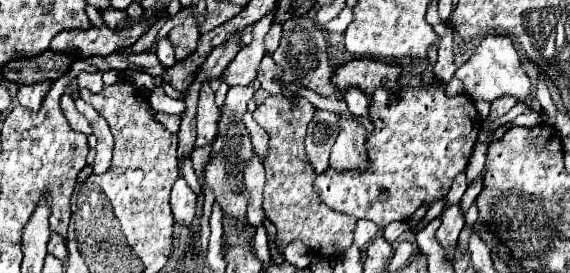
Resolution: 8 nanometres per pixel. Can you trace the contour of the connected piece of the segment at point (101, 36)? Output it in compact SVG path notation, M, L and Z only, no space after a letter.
M154 20L146 22L136 22L132 26L122 28L120 32L110 30L108 26L102 28L90 28L90 30L66 30L58 32L54 36L50 50L54 52L66 52L66 54L76 54L78 58L90 58L90 56L108 56L116 52L118 48L126 48L134 44L150 26Z

